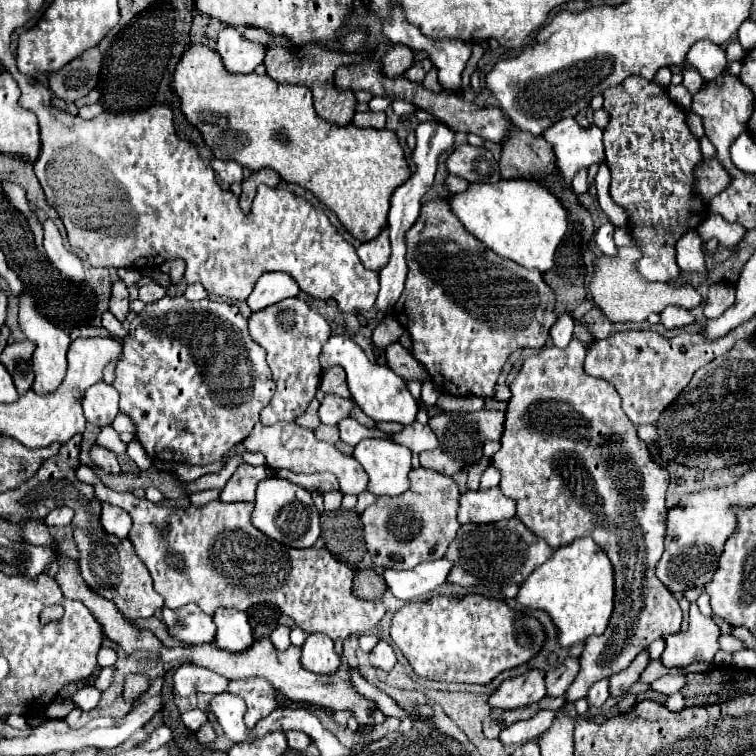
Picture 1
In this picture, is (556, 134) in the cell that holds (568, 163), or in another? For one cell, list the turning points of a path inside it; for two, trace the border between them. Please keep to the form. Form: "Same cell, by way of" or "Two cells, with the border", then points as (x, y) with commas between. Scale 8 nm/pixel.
Same cell, by way of (563, 149)

